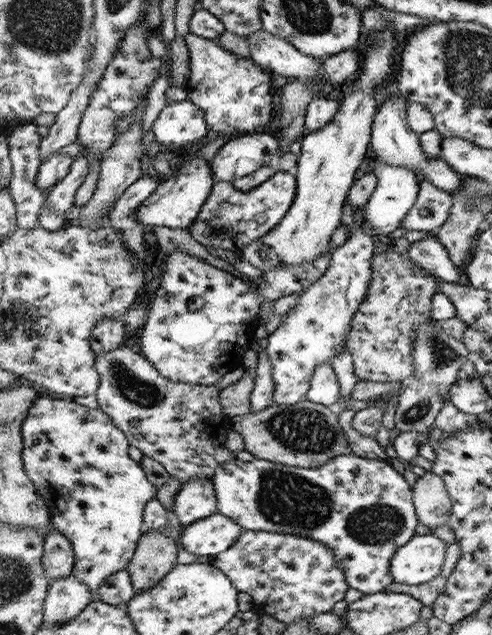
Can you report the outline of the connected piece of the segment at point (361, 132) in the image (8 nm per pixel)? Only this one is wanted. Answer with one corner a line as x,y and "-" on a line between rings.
387,27
379,31
370,29
368,38
372,43
368,45
368,56
361,64
360,72
345,86
344,102
340,104
335,119
318,131
306,132
300,139
300,157
295,168
297,191
290,210
276,228
248,244
240,253
259,271
314,261
331,249
331,237
341,225
344,203
351,186
355,184
354,175
359,171
371,144
374,115
380,105
372,95
382,83
392,79
392,76
396,77
392,67
396,49
394,36
397,32

